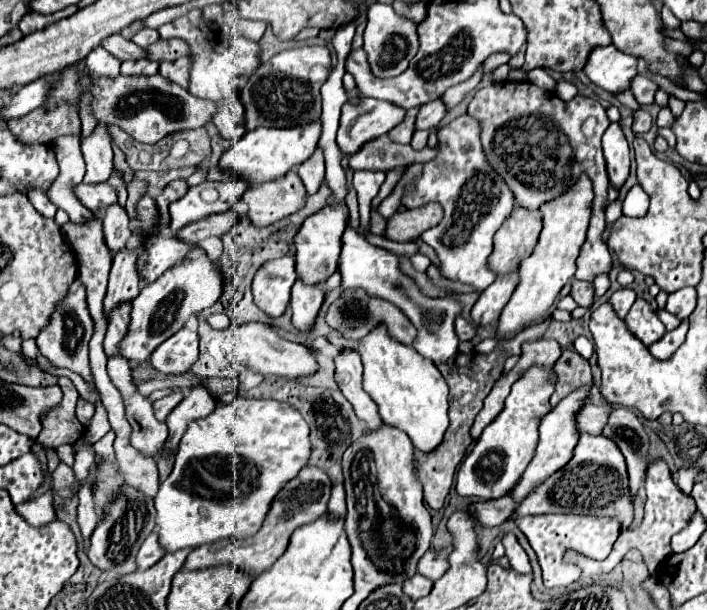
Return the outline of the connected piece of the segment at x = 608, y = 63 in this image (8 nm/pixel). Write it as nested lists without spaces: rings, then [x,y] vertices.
[[[596,46],[584,66],[586,76],[600,88],[616,94],[626,90],[632,76],[636,76],[636,56],[628,56],[622,50],[610,46]]]

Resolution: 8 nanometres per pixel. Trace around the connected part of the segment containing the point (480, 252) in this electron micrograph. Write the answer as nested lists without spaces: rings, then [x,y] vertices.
[[[460,116],[448,126],[438,130],[440,154],[424,164],[424,172],[413,184],[407,186],[402,204],[417,208],[428,202],[440,202],[444,206],[444,220],[426,230],[420,238],[430,244],[440,260],[440,272],[452,282],[462,282],[478,292],[486,290],[496,278],[488,270],[488,256],[492,252],[492,238],[502,222],[512,214],[512,192],[504,186],[504,180],[484,162],[480,146],[480,126],[470,116]]]

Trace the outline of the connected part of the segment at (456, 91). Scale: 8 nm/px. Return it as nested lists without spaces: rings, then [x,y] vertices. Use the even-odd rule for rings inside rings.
[[[478,70],[470,80],[466,80],[466,82],[462,82],[462,84],[456,84],[456,86],[448,88],[448,90],[444,92],[444,96],[442,96],[442,100],[446,102],[446,106],[452,108],[452,106],[456,106],[458,102],[462,102],[462,98],[464,98],[472,88],[476,88],[476,84],[480,82],[480,78],[482,78],[482,70]]]

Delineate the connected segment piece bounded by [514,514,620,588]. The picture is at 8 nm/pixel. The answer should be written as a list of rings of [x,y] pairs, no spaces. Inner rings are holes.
[[[542,514],[542,516],[520,516],[514,522],[526,534],[530,546],[534,548],[534,552],[538,556],[546,588],[568,586],[568,584],[578,580],[580,568],[576,564],[564,564],[564,560],[562,560],[562,556],[564,556],[564,552],[568,548],[574,548],[574,550],[578,550],[578,552],[582,552],[582,554],[586,554],[590,558],[604,560],[610,554],[616,538],[620,534],[620,526],[612,518],[584,518],[584,516],[570,516],[570,514]]]

